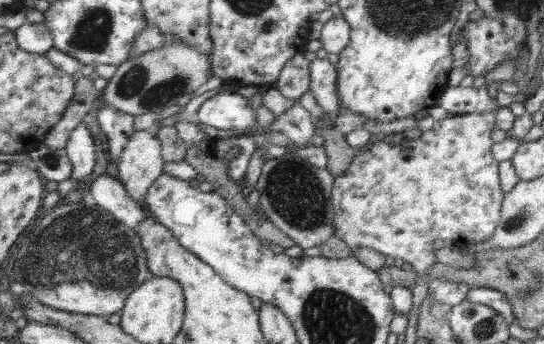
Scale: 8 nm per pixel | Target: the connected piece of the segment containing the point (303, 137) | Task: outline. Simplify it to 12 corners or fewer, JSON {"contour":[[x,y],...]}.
{"contour":[[295,102],[267,128],[286,134],[303,147],[313,140],[317,125]]}

